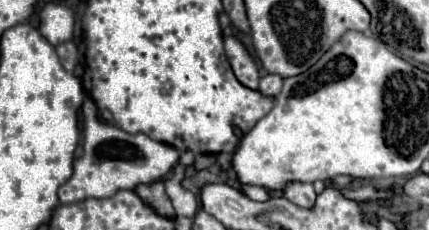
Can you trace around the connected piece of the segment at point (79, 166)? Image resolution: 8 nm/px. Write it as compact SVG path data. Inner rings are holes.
M84 99L83 153L74 163L74 173L66 185L58 189L60 203L76 203L88 197L112 197L120 189L134 189L138 183L156 183L168 175L178 163L178 149L166 143L158 143L144 133L130 135L112 123L98 121L96 105L92 99Z

